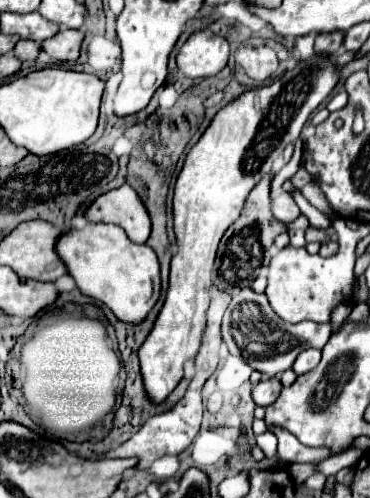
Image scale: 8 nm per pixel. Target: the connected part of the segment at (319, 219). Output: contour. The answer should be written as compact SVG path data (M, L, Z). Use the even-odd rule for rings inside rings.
M297 190L297 192L293 192L293 200L297 202L297 206L299 206L301 214L305 214L305 216L309 218L311 226L315 226L315 228L329 228L329 226L331 226L329 218L327 218L323 212L315 210L315 208L313 208L305 198L303 198L303 194L301 194L299 190Z

